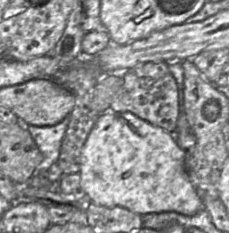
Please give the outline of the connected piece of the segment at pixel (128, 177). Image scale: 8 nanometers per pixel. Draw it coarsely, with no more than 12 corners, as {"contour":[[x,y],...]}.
{"contour":[[97,117],[79,174],[88,201],[141,216],[204,209],[174,134]]}

